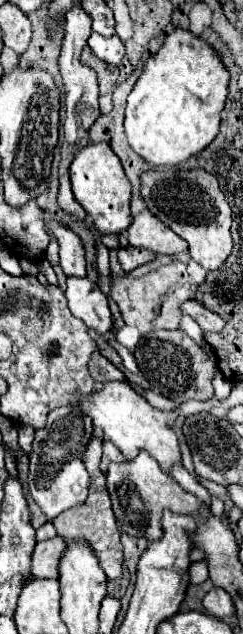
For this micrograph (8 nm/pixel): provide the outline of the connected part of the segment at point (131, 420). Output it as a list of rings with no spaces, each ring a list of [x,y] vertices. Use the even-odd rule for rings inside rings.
[[[107,382],[103,384],[103,390],[81,398],[81,408],[91,416],[93,426],[103,428],[105,438],[111,440],[127,460],[133,460],[141,450],[145,450],[161,464],[165,474],[171,474],[173,464],[181,464],[181,448],[173,430],[177,418],[197,411],[206,412],[207,407],[206,402],[189,400],[180,404],[179,409],[157,410],[143,396],[133,392],[125,382]]]

